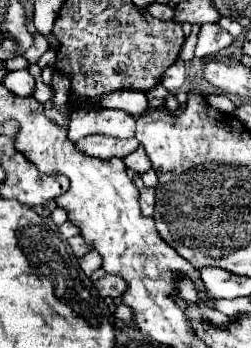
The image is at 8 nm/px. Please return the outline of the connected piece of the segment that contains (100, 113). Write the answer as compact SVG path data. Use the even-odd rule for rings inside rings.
M78 108L70 114L68 138L78 142L90 134L106 134L112 138L134 136L134 116L122 110L106 108Z

